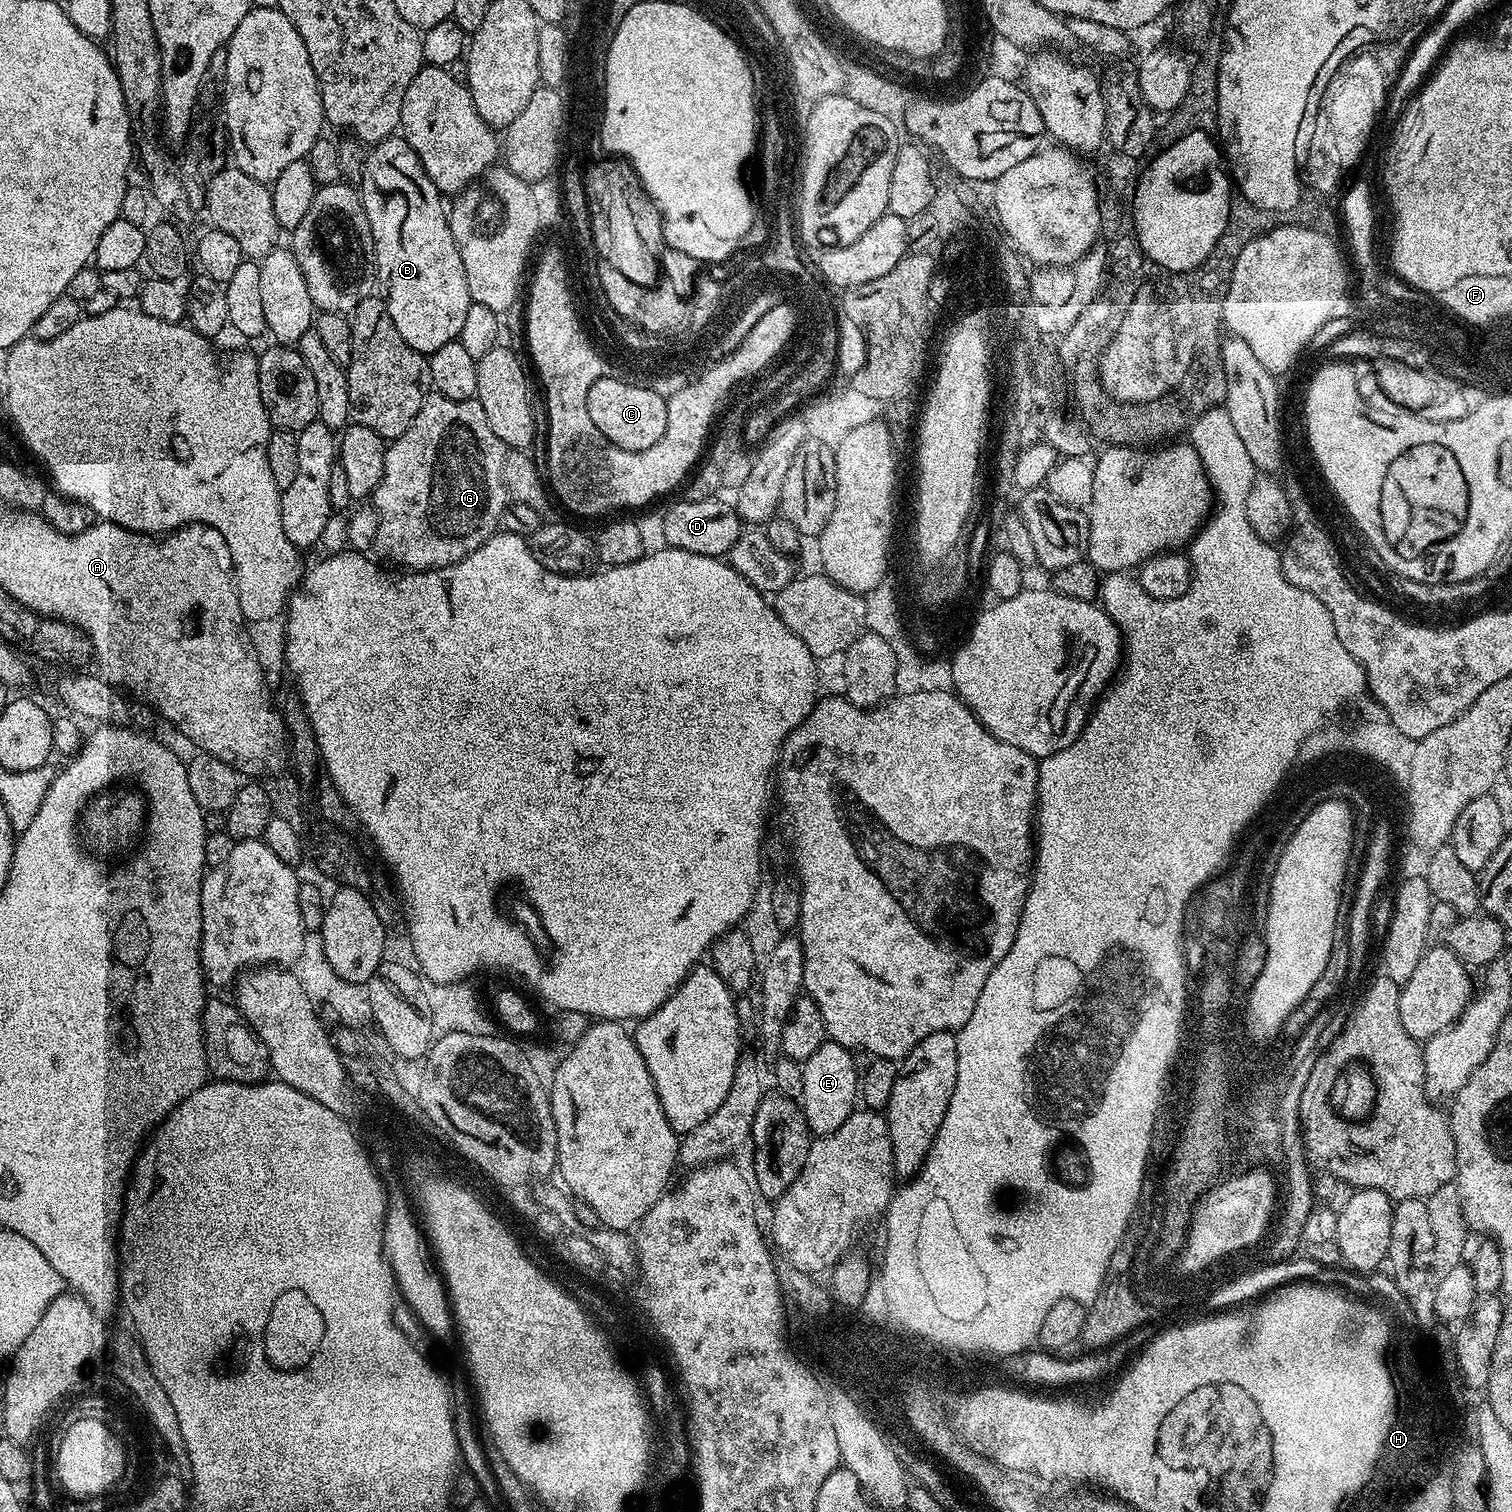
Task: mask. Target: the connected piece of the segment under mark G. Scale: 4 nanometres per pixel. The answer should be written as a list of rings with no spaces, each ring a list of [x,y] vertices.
[[[439,394],[425,396],[422,410],[414,414],[414,422],[384,450],[384,473],[374,493],[378,514],[375,547],[404,570],[445,568],[478,550],[482,542],[496,535],[510,504],[504,485],[504,459],[508,451],[498,434],[490,430],[486,410],[482,410],[479,400],[455,400]]]

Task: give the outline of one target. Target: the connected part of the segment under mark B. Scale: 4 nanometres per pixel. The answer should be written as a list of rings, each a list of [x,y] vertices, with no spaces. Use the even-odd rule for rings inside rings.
[[[400,134],[387,136],[384,140],[379,140],[379,142],[371,145],[371,147],[367,149],[364,158],[364,173],[358,185],[358,191],[362,206],[366,210],[366,218],[370,222],[372,237],[374,238],[376,279],[379,287],[384,287],[384,289],[382,289],[382,295],[386,306],[390,310],[390,318],[394,318],[394,326],[398,326],[398,334],[402,334],[402,338],[406,338],[406,342],[410,342],[410,346],[414,346],[414,350],[425,354],[430,354],[434,350],[446,346],[450,341],[459,337],[460,331],[462,330],[462,322],[466,322],[466,310],[473,302],[470,290],[466,286],[466,270],[462,266],[462,258],[458,254],[458,246],[454,242],[454,234],[450,234],[446,204],[445,201],[444,204],[440,201],[443,200],[442,193],[434,186],[434,182],[430,182],[430,178],[418,158],[418,154],[414,154],[414,150],[404,140],[403,135]]]

